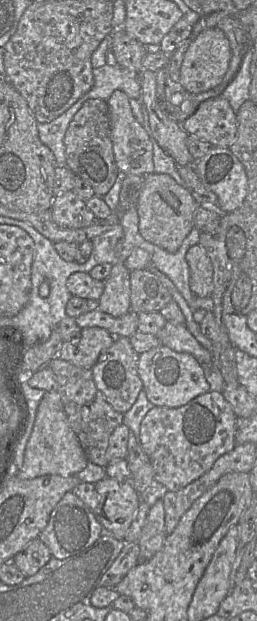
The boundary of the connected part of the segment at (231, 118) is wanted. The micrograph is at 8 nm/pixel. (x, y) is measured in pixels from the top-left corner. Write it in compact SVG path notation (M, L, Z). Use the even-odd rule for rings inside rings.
M222 96L203 101L181 125L188 135L207 141L214 147L229 148L234 143L237 134L236 112L228 100Z

